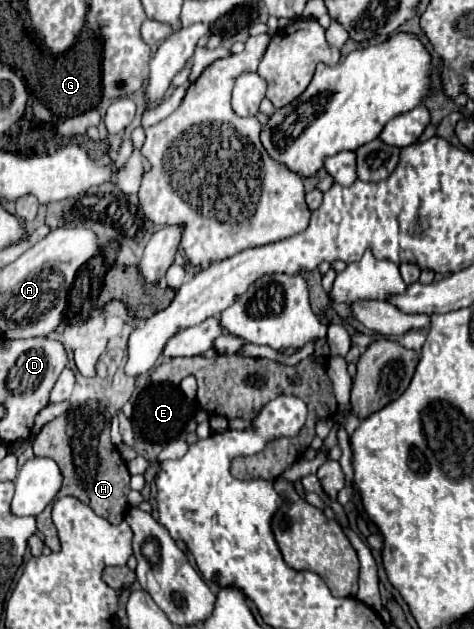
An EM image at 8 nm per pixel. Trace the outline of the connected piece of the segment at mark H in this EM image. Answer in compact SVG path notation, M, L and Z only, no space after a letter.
M72 404L68 412L42 426L34 438L34 454L54 456L62 468L64 484L56 498L76 496L86 502L98 516L110 520L110 524L120 524L124 520L128 508L130 474L118 450L110 442L110 414L104 408L92 410L86 404Z

